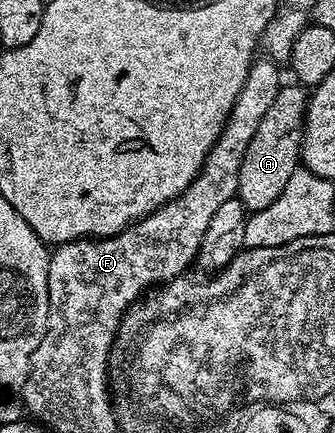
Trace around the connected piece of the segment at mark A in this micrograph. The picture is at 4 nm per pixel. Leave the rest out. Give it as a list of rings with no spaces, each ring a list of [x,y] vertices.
[[[298,83],[284,84],[277,91],[277,99],[265,119],[261,119],[249,147],[245,147],[245,159],[241,159],[241,175],[237,179],[237,201],[251,213],[269,207],[284,190],[295,169],[300,168],[303,152],[303,120],[307,117],[308,90]]]

